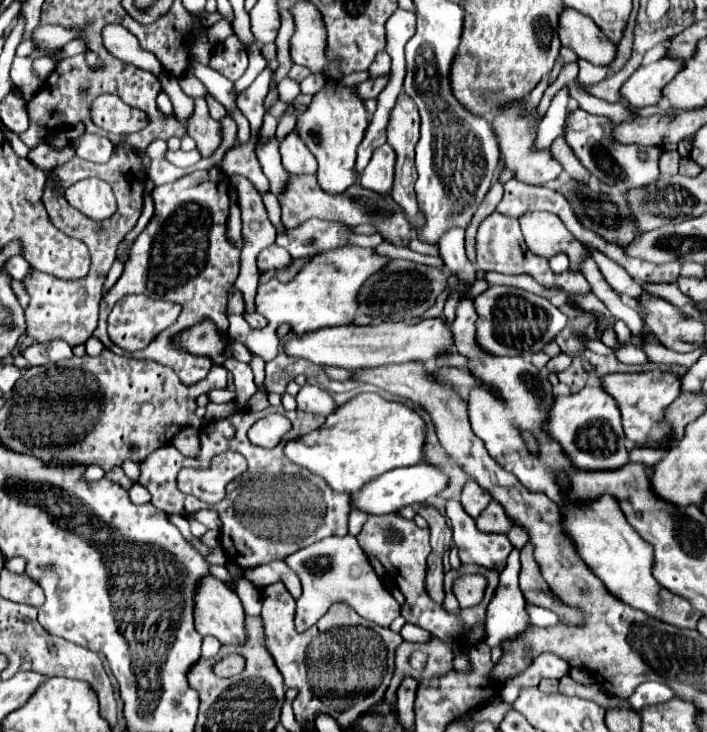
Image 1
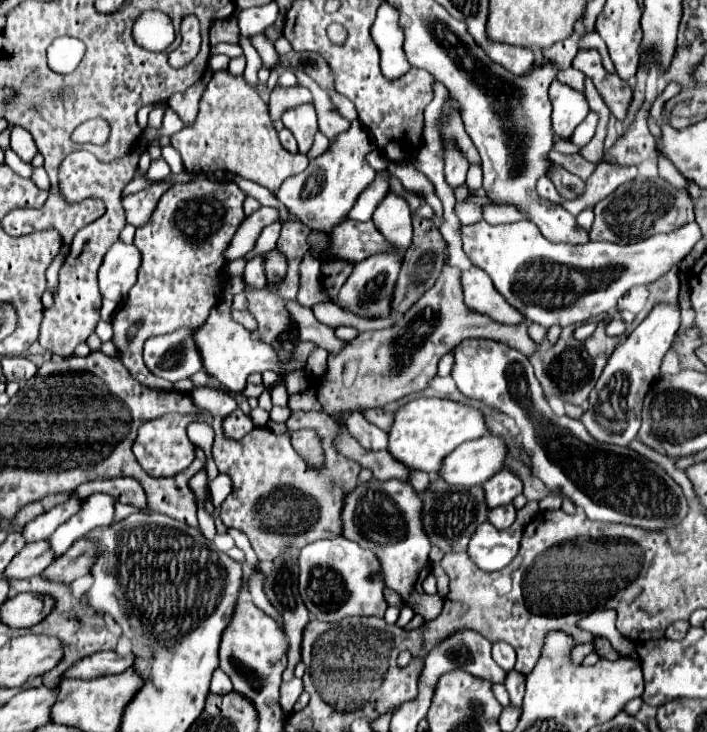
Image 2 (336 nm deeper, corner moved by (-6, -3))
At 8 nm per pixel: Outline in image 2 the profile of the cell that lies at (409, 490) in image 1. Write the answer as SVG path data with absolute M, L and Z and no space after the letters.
M486 433L482 439L462 443L444 461L440 477L452 485L482 485L504 467L508 447L502 437Z

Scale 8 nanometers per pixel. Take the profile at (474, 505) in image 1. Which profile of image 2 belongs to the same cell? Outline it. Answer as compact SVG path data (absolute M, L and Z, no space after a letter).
M502 469L500 473L496 473L494 477L490 477L484 483L488 507L492 509L492 507L498 507L498 505L512 503L512 499L522 493L522 487L524 485L522 485L518 475L514 475L510 469Z

